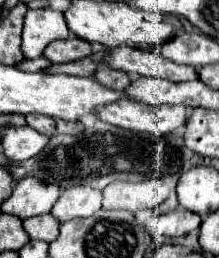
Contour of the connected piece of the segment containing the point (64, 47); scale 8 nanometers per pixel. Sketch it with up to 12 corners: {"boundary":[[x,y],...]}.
{"boundary":[[80,38],[58,40],[44,50],[52,64],[82,60],[92,46]]}

